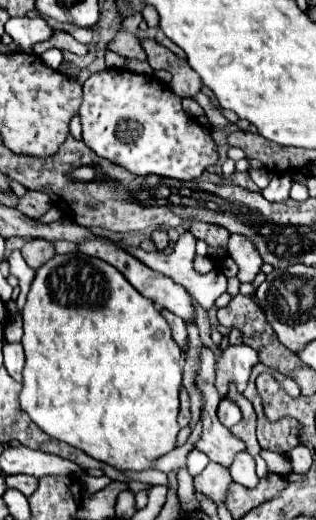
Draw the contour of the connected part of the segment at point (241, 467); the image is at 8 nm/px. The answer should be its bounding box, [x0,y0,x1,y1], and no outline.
[229,451,259,489]

